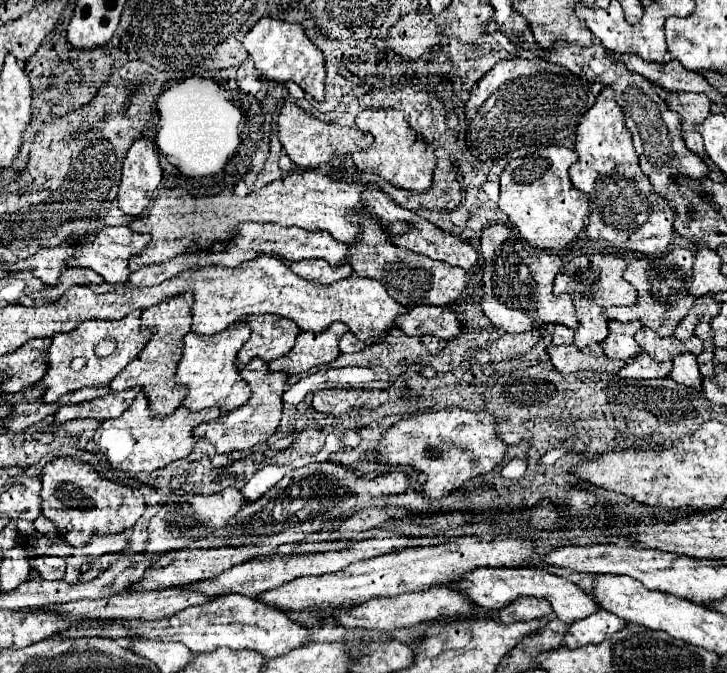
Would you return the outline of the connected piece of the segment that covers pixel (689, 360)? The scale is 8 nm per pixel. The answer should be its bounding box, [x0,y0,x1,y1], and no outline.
[669,354,701,392]

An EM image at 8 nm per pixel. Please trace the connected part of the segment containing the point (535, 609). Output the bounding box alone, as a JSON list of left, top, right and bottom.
[499,596,553,624]

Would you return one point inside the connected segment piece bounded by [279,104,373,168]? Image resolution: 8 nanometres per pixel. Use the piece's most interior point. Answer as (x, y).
(309, 142)

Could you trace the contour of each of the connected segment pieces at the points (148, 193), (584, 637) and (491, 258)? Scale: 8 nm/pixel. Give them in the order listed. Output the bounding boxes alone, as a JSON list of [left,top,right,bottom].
[[119,140,163,216],[565,608,625,648],[477,212,579,334]]

